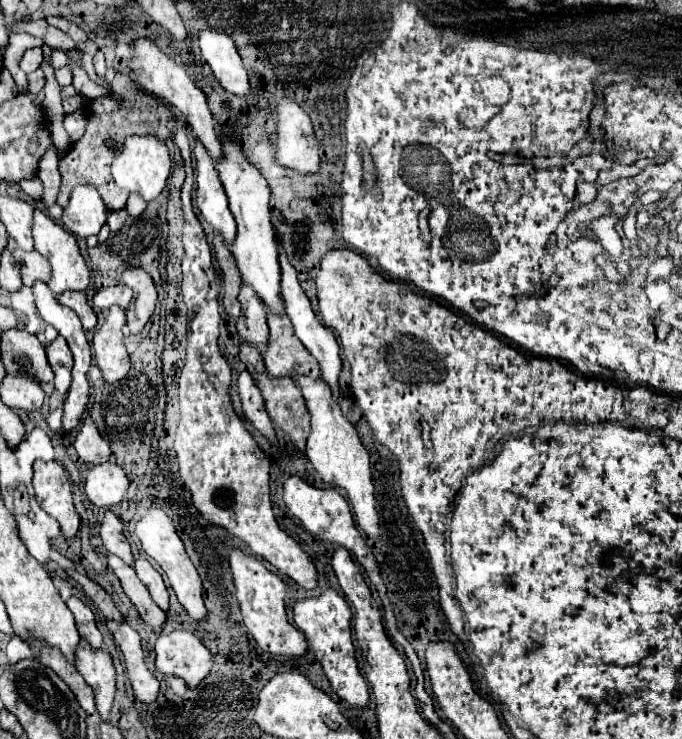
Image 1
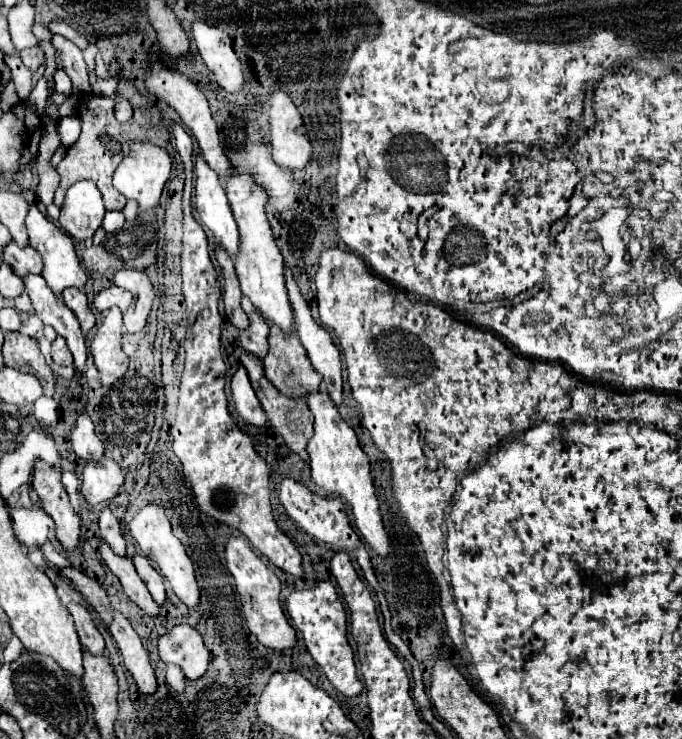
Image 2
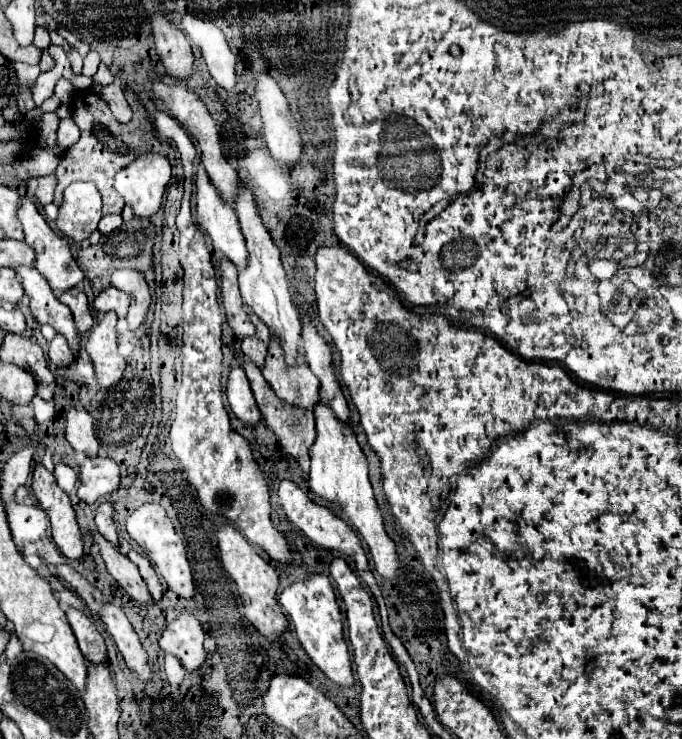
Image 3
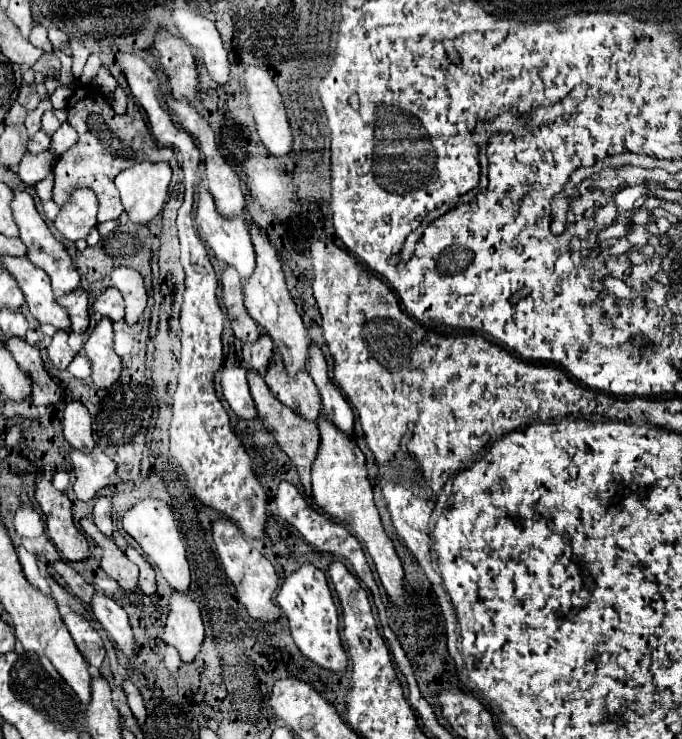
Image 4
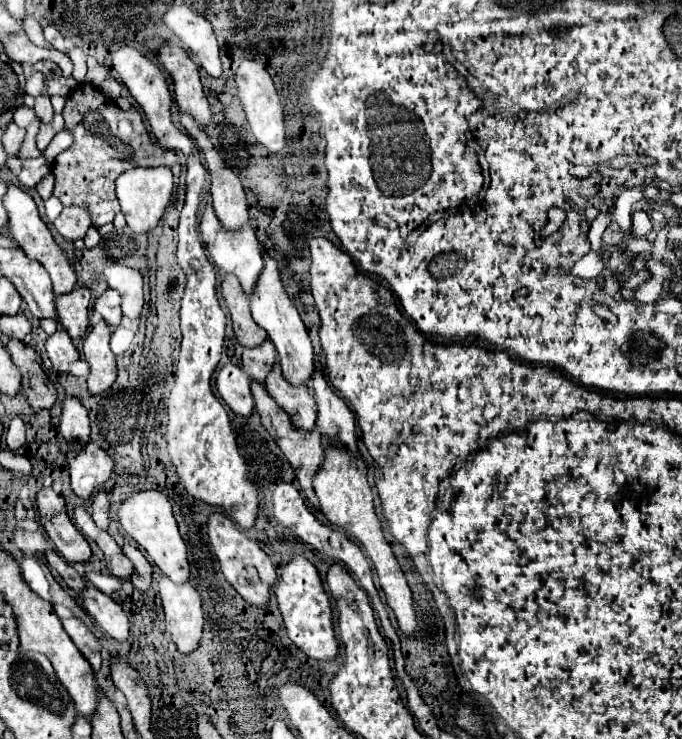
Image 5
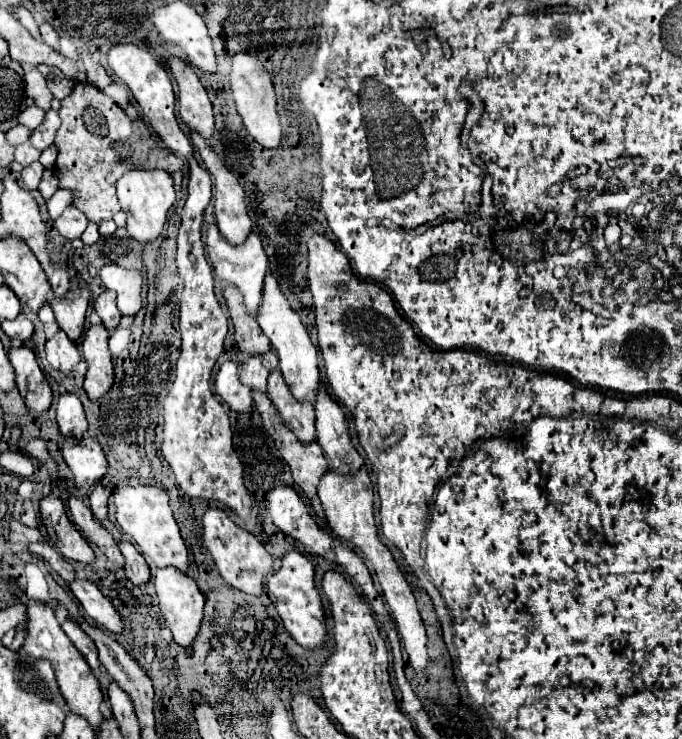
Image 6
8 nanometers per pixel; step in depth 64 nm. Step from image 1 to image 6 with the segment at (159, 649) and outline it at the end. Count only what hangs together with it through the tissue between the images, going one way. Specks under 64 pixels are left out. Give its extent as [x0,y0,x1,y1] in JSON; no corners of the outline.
[154,568,204,648]

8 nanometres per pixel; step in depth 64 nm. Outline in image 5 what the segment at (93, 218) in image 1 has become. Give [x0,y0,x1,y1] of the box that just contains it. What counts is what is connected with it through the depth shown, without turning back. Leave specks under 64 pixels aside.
[54,206,92,240]

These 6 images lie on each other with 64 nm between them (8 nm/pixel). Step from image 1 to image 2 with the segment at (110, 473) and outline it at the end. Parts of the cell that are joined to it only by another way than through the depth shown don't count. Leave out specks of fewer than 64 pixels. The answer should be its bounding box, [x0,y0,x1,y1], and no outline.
[82,458,124,504]

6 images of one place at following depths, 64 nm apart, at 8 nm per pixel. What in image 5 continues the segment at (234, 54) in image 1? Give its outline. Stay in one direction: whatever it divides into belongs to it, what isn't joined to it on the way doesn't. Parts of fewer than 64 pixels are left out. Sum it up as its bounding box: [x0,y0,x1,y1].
[164,6,222,78]

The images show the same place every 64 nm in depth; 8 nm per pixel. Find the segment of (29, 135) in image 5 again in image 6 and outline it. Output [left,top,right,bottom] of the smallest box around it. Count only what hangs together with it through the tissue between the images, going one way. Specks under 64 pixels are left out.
[14,138,40,166]

